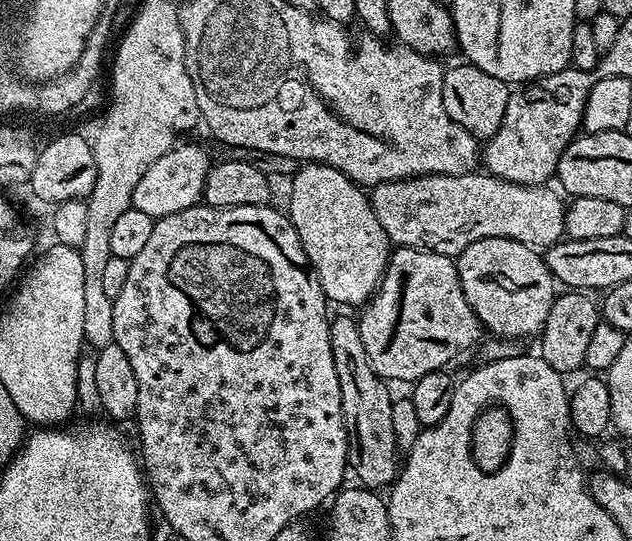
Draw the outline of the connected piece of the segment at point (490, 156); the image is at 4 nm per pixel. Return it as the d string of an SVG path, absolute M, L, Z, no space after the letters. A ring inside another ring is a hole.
M568 67L553 75L536 78L514 90L501 127L486 140L481 159L484 168L502 181L518 185L546 186L556 176L560 157L582 126L588 91L598 81L592 70ZM521 89L521 90L519 90Z

